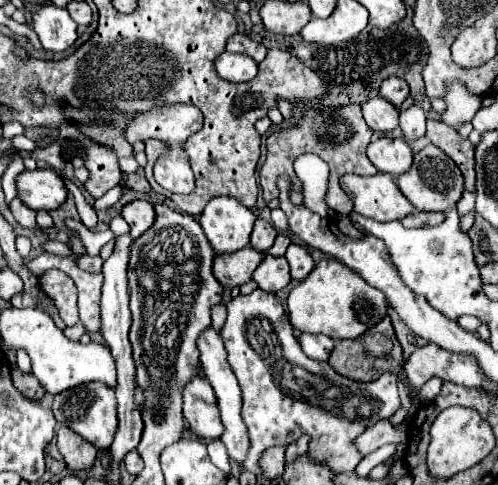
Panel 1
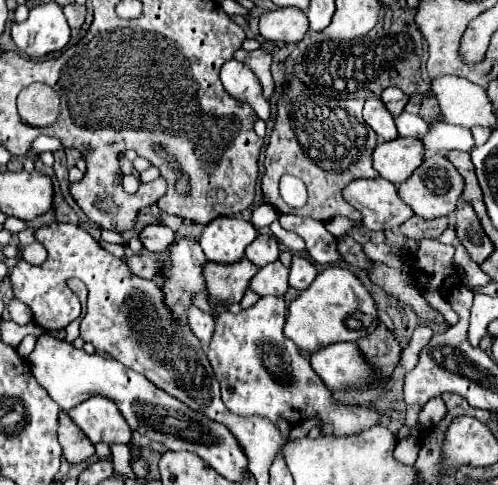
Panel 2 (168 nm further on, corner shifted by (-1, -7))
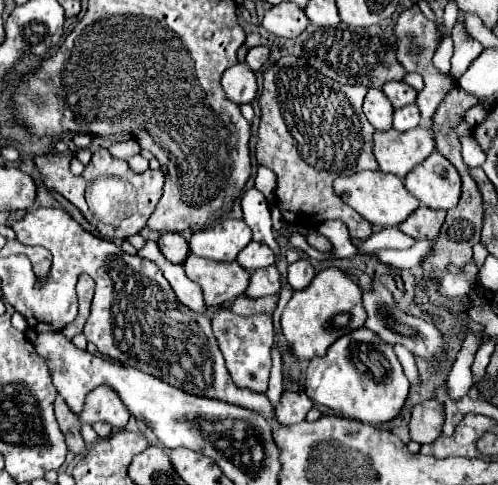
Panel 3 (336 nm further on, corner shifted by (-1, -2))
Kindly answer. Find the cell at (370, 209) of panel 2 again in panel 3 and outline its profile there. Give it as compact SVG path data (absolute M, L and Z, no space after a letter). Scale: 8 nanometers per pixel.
M367 170L367 172L357 172L353 176L343 176L343 178L337 178L333 186L345 204L349 204L365 220L381 228L401 224L419 206L419 200L405 190L401 178L393 174L385 174L381 170L375 170L375 172Z

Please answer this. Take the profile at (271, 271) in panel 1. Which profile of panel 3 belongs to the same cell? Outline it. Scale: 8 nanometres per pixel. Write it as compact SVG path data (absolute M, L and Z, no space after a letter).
M275 264L267 268L259 268L251 274L251 288L245 290L249 298L259 298L259 296L273 296L281 292L281 274Z

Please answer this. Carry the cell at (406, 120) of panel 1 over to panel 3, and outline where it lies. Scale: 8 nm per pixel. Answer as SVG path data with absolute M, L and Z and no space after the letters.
M409 104L393 112L393 128L399 132L407 132L411 128L417 128L419 124L421 124L421 116L415 104Z

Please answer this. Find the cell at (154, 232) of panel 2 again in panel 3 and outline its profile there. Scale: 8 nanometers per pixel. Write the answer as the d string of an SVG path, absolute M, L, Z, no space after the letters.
M167 232L167 234L159 234L157 238L157 246L159 250L163 252L163 256L173 262L173 264L179 264L185 260L187 252L189 252L189 244L185 242L185 238L181 234L175 234L175 232Z

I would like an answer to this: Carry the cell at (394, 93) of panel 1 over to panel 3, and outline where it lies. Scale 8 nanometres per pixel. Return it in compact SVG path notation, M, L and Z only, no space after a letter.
M387 82L383 86L383 92L395 110L403 108L407 104L413 104L417 98L417 92L411 86L407 86L405 82Z

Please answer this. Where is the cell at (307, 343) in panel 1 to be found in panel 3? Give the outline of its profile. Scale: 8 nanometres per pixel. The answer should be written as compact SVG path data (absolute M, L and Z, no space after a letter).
M359 328L353 334L345 334L327 350L327 354L323 358L311 360L311 364L307 368L307 378L305 378L305 392L313 402L329 406L347 418L355 418L355 420L361 420L367 424L387 422L401 412L405 398L407 398L409 380L407 380L397 356L395 356L395 362L391 364L385 380L373 380L369 374L361 374L353 360L353 348L361 346L361 344L369 344L373 350L377 350L381 354L393 354L393 346L383 342L375 332L371 332L367 328Z

